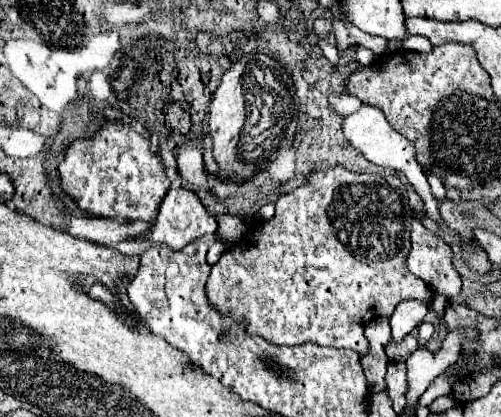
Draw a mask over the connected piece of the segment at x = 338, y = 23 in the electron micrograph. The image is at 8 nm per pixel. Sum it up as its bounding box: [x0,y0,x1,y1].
[332,18,388,54]

